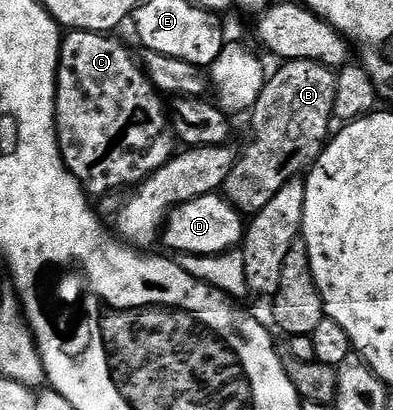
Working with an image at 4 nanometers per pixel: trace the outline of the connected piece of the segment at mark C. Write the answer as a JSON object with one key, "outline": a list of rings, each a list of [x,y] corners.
{"outline":[[[71,31],[63,37],[63,46],[59,49],[55,126],[67,170],[91,195],[111,193],[126,185],[138,186],[165,167],[177,152],[177,138],[169,131],[169,105],[164,94],[148,79],[140,58],[135,58],[115,35]]]}

